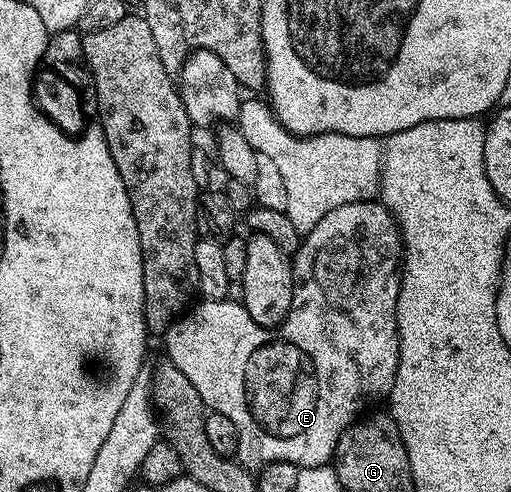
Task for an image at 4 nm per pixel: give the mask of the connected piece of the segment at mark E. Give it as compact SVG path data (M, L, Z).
M382 200L345 203L345 207L337 207L337 211L329 211L329 215L325 215L325 219L321 219L321 223L317 223L317 227L313 227L300 240L299 249L293 254L293 268L295 270L293 303L287 318L276 328L266 329L253 323L249 311L238 300L200 300L199 306L196 304L188 308L165 334L168 353L166 356L169 361L180 368L186 378L193 383L206 408L212 414L220 413L235 428L233 457L244 467L262 467L274 461L288 461L299 466L300 469L317 468L328 464L335 456L335 448L341 435L351 426L352 421L364 412L363 404L366 401L375 401L378 397L386 398L391 392L397 375L399 328L395 308L399 298L399 278L403 268L403 236L399 233L399 224L393 219L391 212L383 206Z

